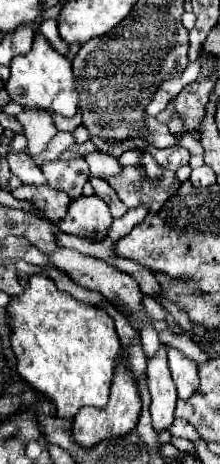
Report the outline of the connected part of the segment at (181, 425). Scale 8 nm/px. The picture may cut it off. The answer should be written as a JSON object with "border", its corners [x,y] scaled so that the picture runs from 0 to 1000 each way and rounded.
{"border":[[[800,901],[800,905],[782,909],[782,922],[764,922],[764,931],[773,931],[782,940],[818,940],[818,944],[855,944],[855,948],[909,944],[900,931],[891,931],[845,905],[818,905],[818,901]]]}

